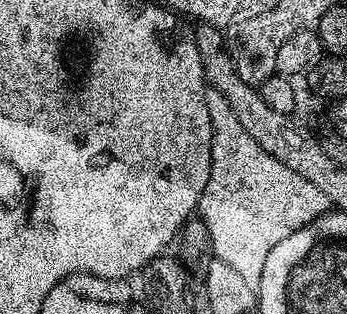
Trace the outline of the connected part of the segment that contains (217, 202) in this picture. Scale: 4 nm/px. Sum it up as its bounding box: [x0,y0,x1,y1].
[197,147,328,279]

